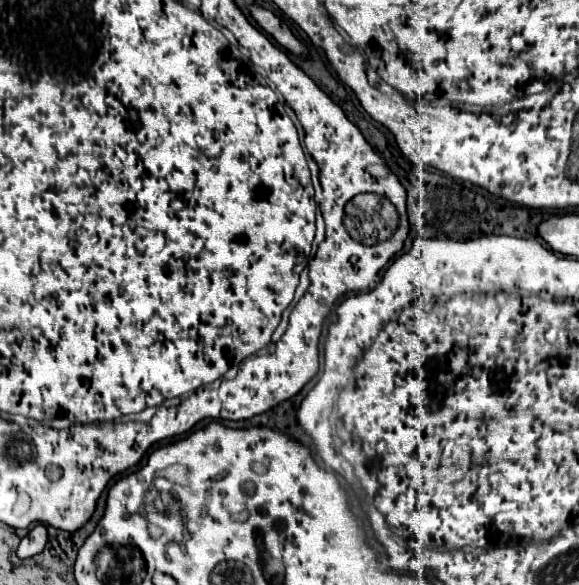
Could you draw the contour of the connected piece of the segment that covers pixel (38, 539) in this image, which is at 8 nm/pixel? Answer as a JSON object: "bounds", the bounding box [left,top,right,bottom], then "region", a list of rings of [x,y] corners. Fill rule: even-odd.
{"bounds":[16,524,48,560],"region":[[[38,524],[38,526],[34,526],[34,528],[22,538],[22,542],[20,542],[18,550],[16,550],[16,556],[18,556],[20,560],[32,558],[32,556],[36,556],[36,554],[40,554],[40,552],[44,550],[46,542],[48,542],[46,528],[44,528],[42,524]]]}

